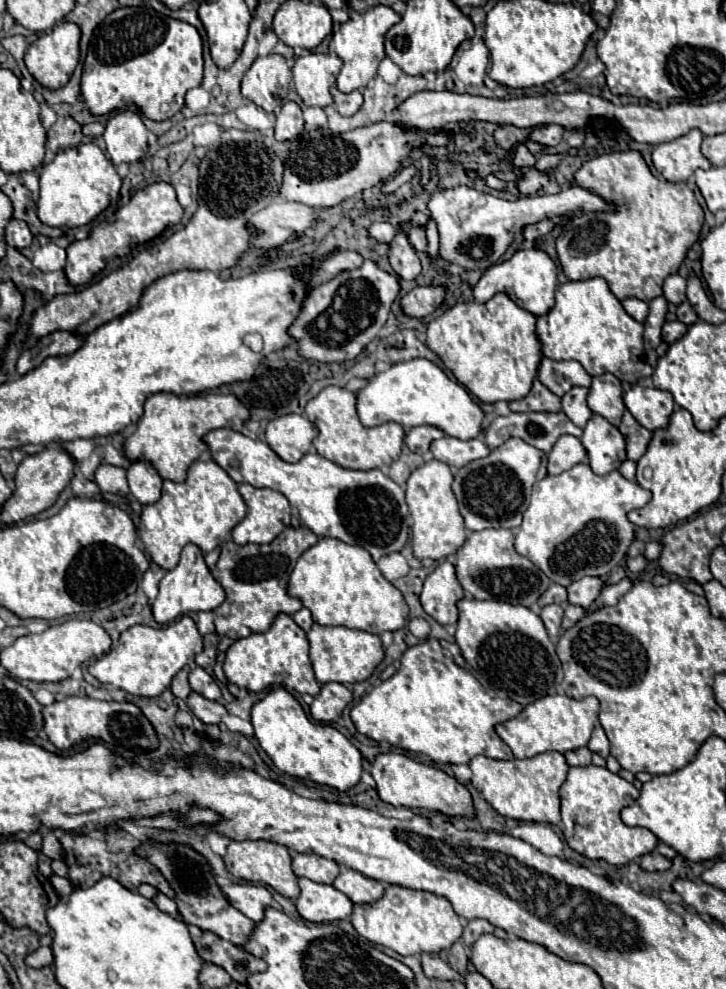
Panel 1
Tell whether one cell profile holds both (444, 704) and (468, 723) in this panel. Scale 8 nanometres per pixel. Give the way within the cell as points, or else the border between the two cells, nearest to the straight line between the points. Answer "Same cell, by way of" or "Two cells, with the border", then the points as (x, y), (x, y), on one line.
Same cell, by way of (458, 707), (465, 713)

